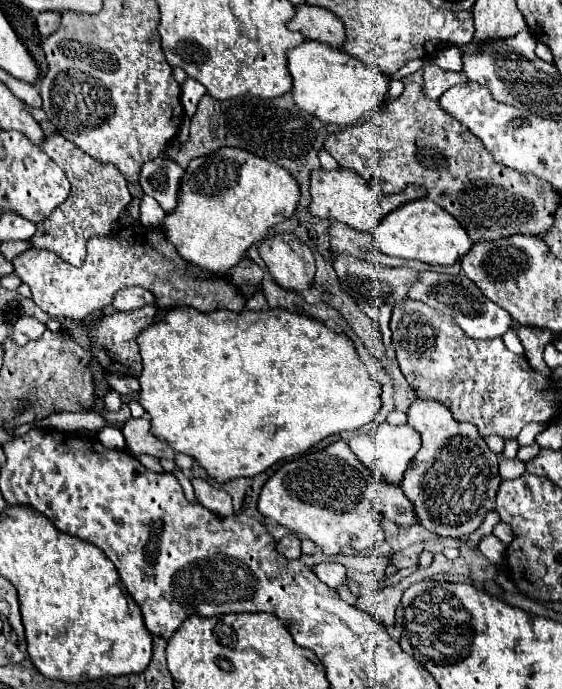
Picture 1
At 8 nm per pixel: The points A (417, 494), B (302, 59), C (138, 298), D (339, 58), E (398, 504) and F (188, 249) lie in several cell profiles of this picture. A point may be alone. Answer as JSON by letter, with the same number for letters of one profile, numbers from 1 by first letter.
{"A":1,"B":2,"C":3,"D":2,"E":4,"F":5}

